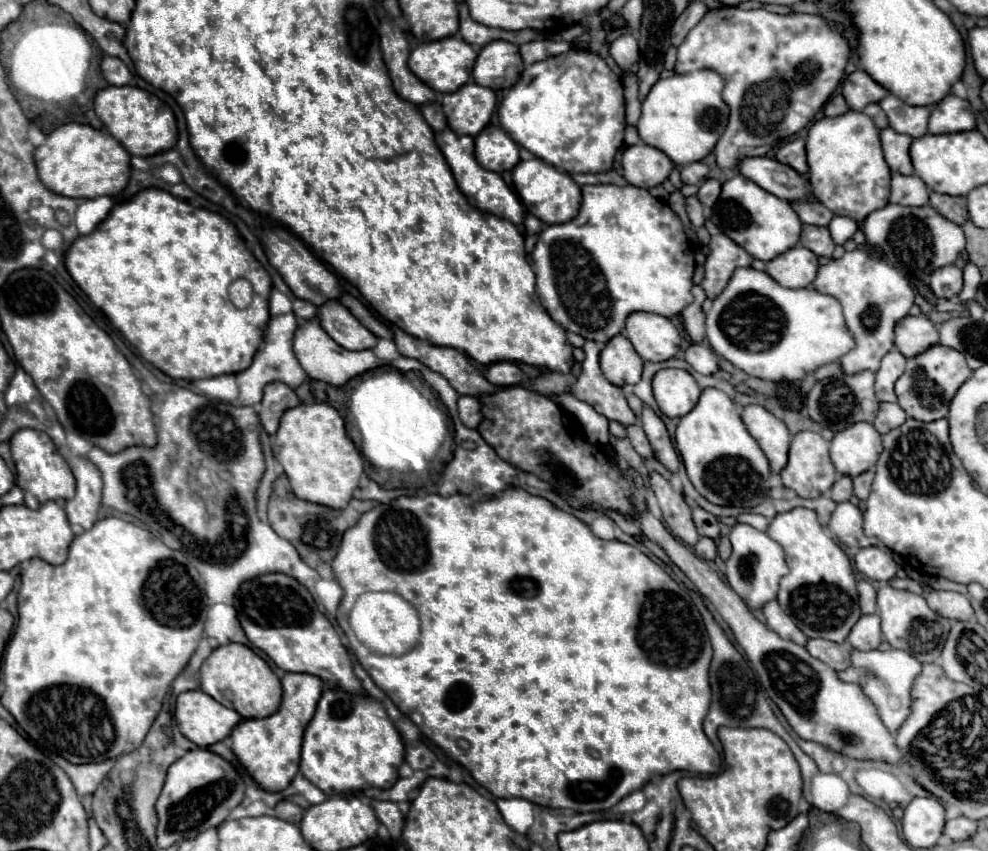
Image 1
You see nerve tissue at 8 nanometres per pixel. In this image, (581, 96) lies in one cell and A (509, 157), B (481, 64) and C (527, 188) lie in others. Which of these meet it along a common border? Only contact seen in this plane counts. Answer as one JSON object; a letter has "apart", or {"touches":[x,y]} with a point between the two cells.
{"A":{"touches":[510,136]},"B":{"touches":[518,78]},"C":{"touches":[552,165]}}

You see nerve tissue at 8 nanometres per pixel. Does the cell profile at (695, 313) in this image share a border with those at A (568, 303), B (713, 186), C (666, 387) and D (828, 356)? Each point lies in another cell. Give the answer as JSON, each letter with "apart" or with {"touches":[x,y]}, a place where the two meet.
{"A":{"touches":[691,301]},"B":"apart","C":"apart","D":{"touches":[705,327]}}

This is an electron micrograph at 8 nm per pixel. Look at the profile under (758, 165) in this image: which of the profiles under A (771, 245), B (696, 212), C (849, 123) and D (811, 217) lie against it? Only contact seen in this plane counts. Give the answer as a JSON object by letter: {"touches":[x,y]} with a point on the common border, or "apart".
{"A":{"touches":[763,189]},"B":"apart","C":{"touches":[810,188]},"D":{"touches":[801,198]}}

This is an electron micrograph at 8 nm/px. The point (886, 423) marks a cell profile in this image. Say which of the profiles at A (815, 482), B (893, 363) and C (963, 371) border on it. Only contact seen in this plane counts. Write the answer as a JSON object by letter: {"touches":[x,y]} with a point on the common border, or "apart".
{"A":"apart","B":{"touches":[888,401]},"C":{"touches":[902,408]}}

